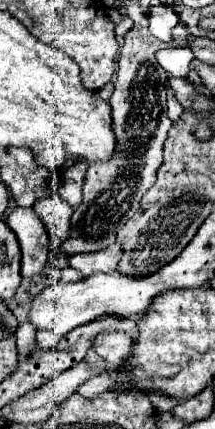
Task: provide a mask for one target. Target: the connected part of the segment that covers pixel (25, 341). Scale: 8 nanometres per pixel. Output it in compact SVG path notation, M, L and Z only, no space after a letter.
M24 322L16 328L16 348L20 358L28 358L36 348L36 328L30 322Z

